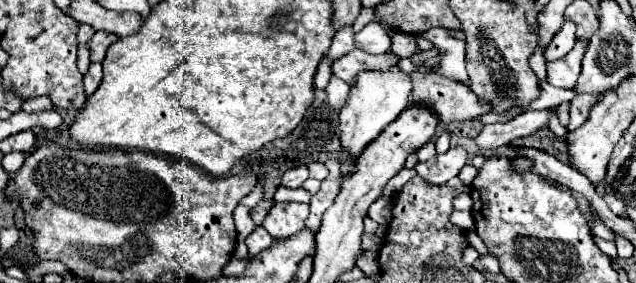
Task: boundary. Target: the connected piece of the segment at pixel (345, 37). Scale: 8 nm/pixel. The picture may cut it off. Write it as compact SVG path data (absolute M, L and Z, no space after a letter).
M343 28L341 32L335 34L333 44L331 44L331 48L325 52L323 58L327 58L327 60L333 64L333 62L337 62L341 56L349 54L353 48L355 48L355 42L353 42L353 30L351 30L351 28Z

